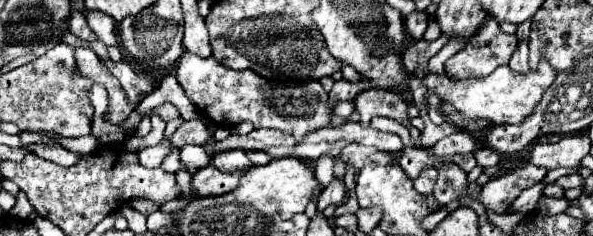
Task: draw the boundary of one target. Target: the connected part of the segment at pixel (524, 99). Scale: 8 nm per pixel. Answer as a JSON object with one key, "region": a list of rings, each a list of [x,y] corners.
{"region":[[[542,60],[538,70],[530,70],[526,76],[512,72],[508,66],[498,66],[490,76],[486,78],[466,78],[466,80],[450,80],[448,76],[426,76],[422,80],[424,86],[428,86],[430,92],[438,94],[444,104],[452,104],[458,114],[462,114],[468,120],[488,120],[490,124],[520,124],[528,112],[540,102],[546,88],[554,82],[556,72],[554,68]]]}

